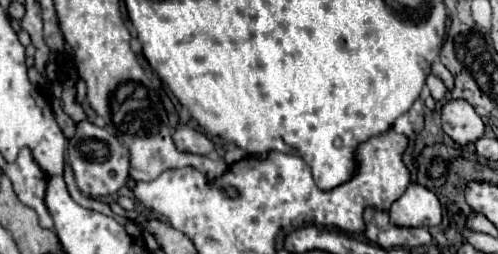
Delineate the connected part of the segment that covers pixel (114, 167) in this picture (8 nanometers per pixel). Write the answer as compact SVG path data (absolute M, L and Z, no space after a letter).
M90 121L76 123L74 137L68 141L68 161L72 165L78 189L94 199L116 193L128 179L128 169L130 169L128 151L114 135L110 135L102 127L96 127Z

